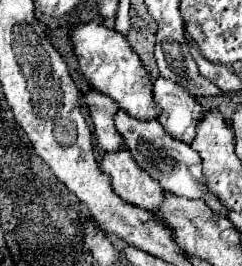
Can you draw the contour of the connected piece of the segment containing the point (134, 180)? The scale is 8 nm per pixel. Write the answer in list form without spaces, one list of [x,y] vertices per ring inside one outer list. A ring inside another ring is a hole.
[[[129,151],[105,153],[101,169],[111,175],[113,191],[137,207],[157,211],[165,199],[165,191],[155,179],[151,179],[137,163],[133,163]]]

